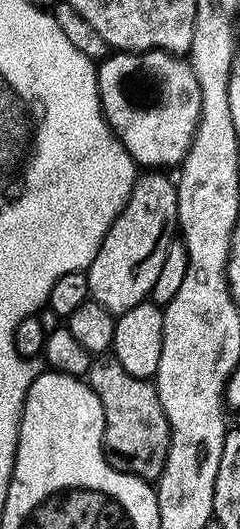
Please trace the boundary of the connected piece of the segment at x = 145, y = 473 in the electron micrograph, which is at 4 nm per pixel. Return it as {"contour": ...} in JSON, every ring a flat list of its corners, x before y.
{"contour":[[101,355,90,364,87,384,95,391,103,407,105,452,109,464,124,473,133,473,153,483,160,477,169,450,169,424,159,403,157,386,144,377,127,375,112,355]]}

